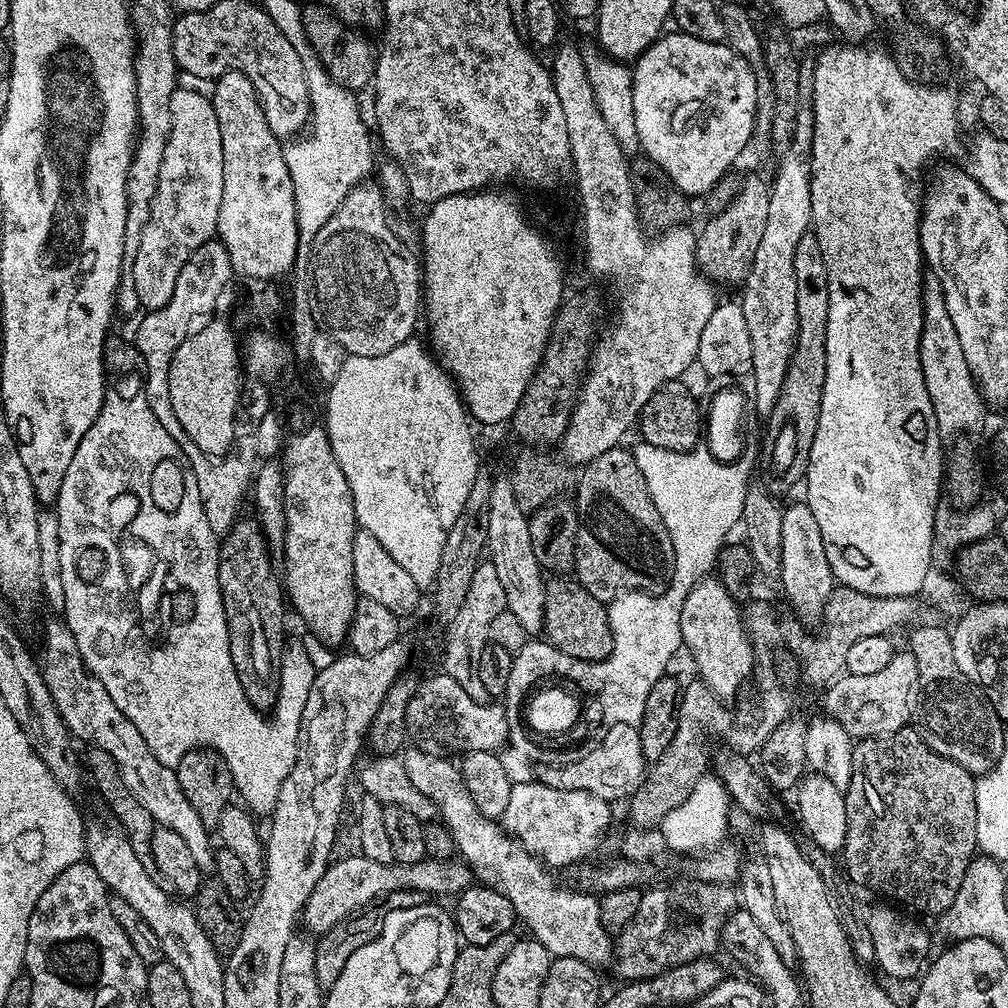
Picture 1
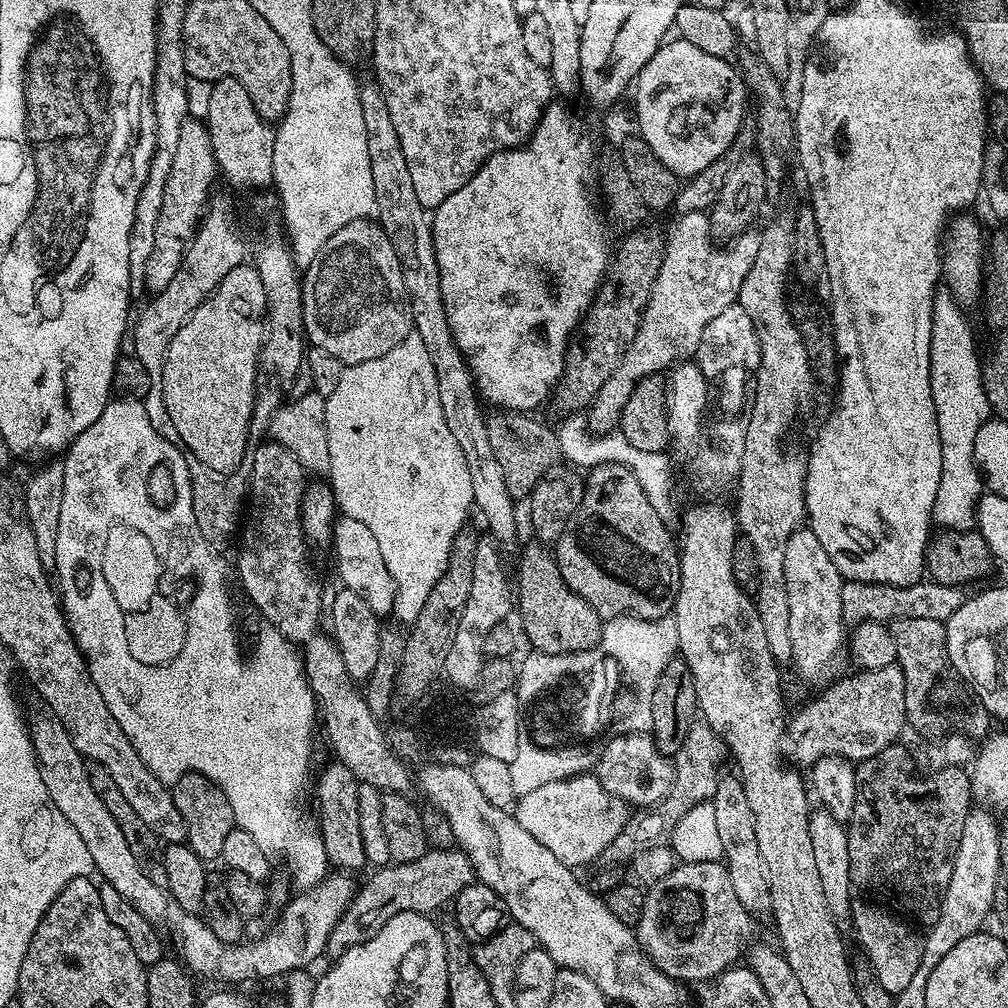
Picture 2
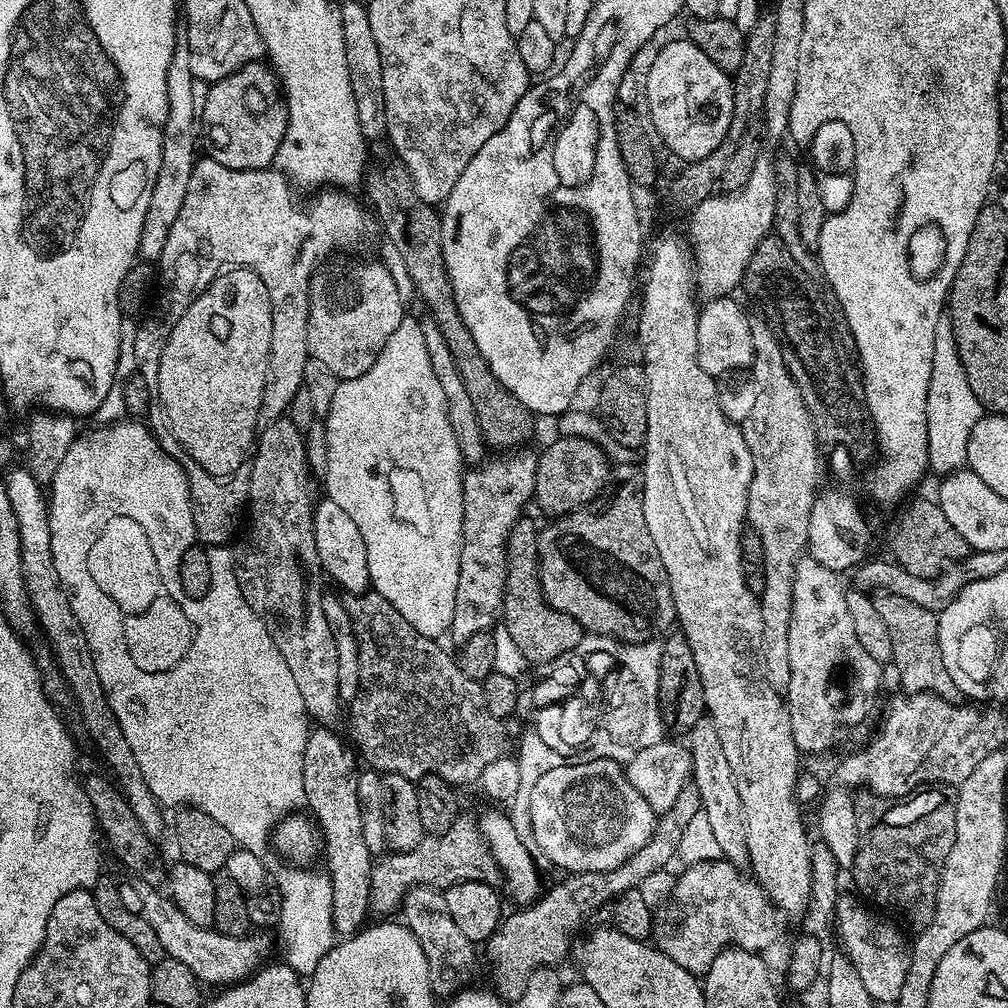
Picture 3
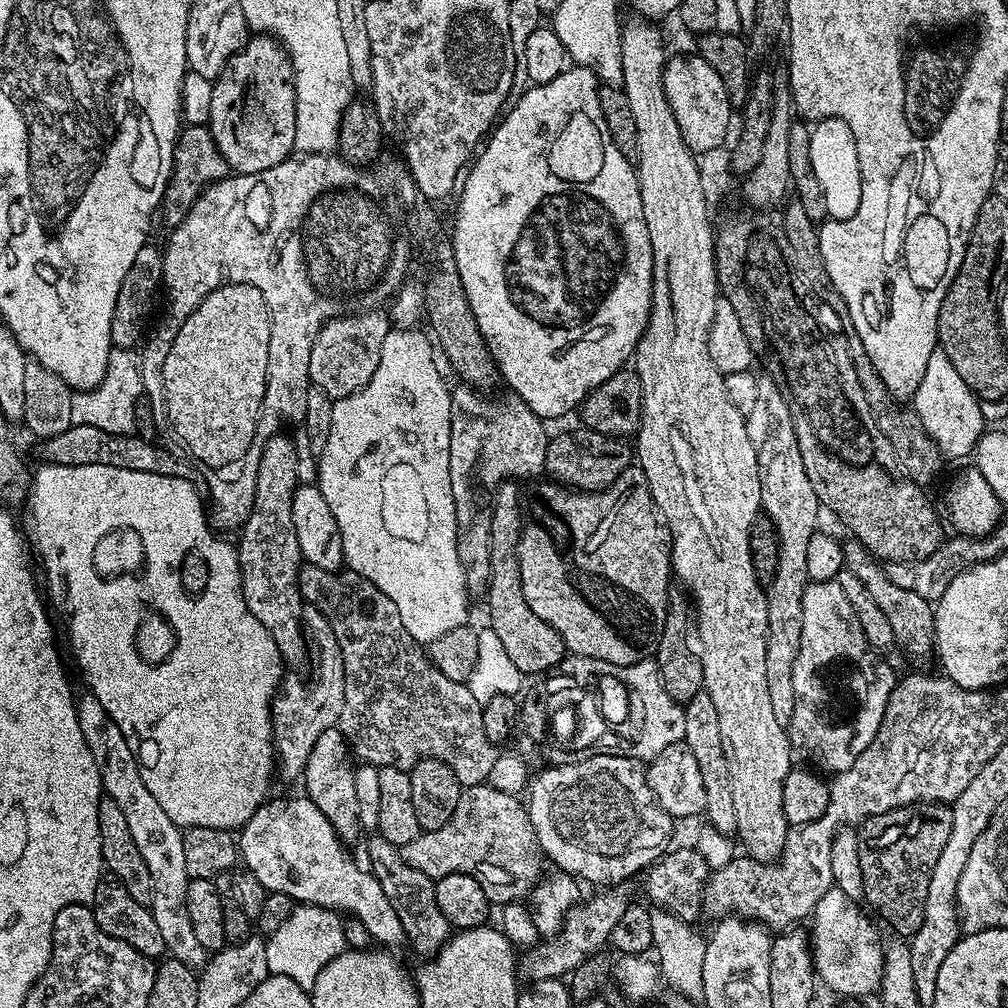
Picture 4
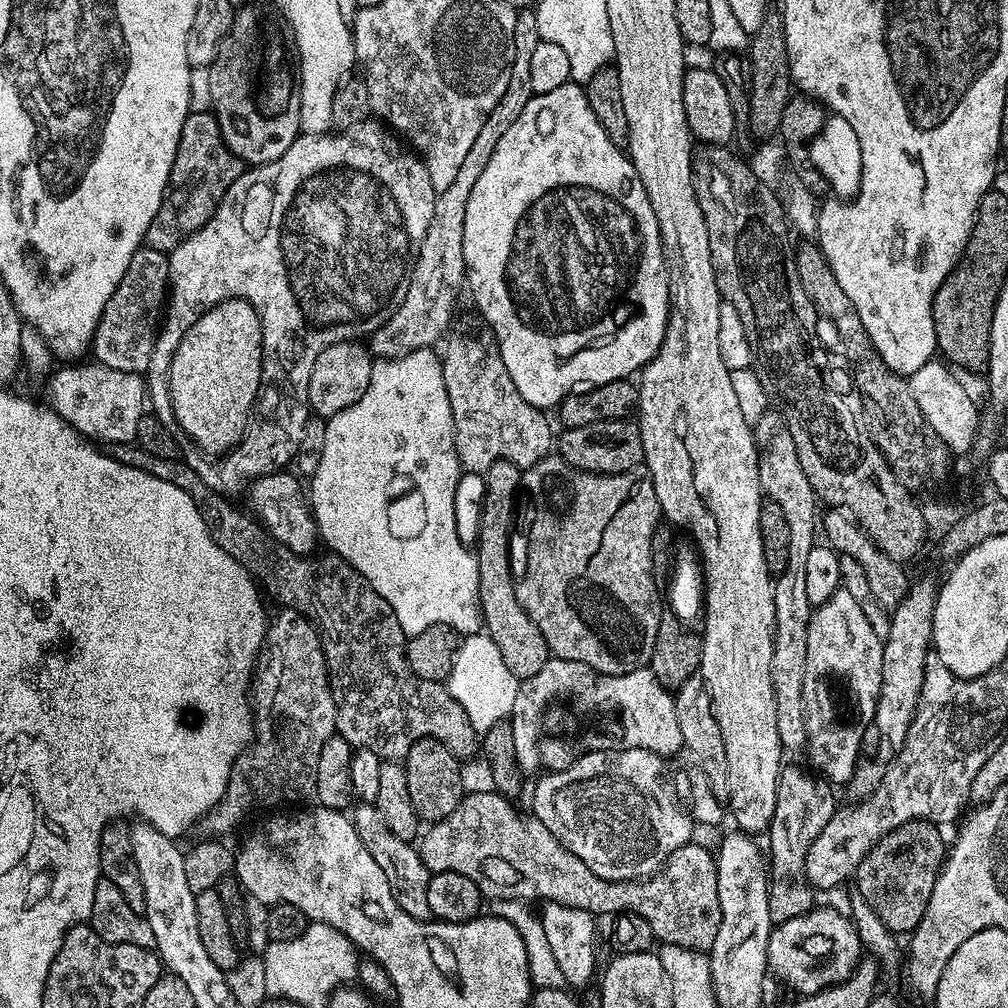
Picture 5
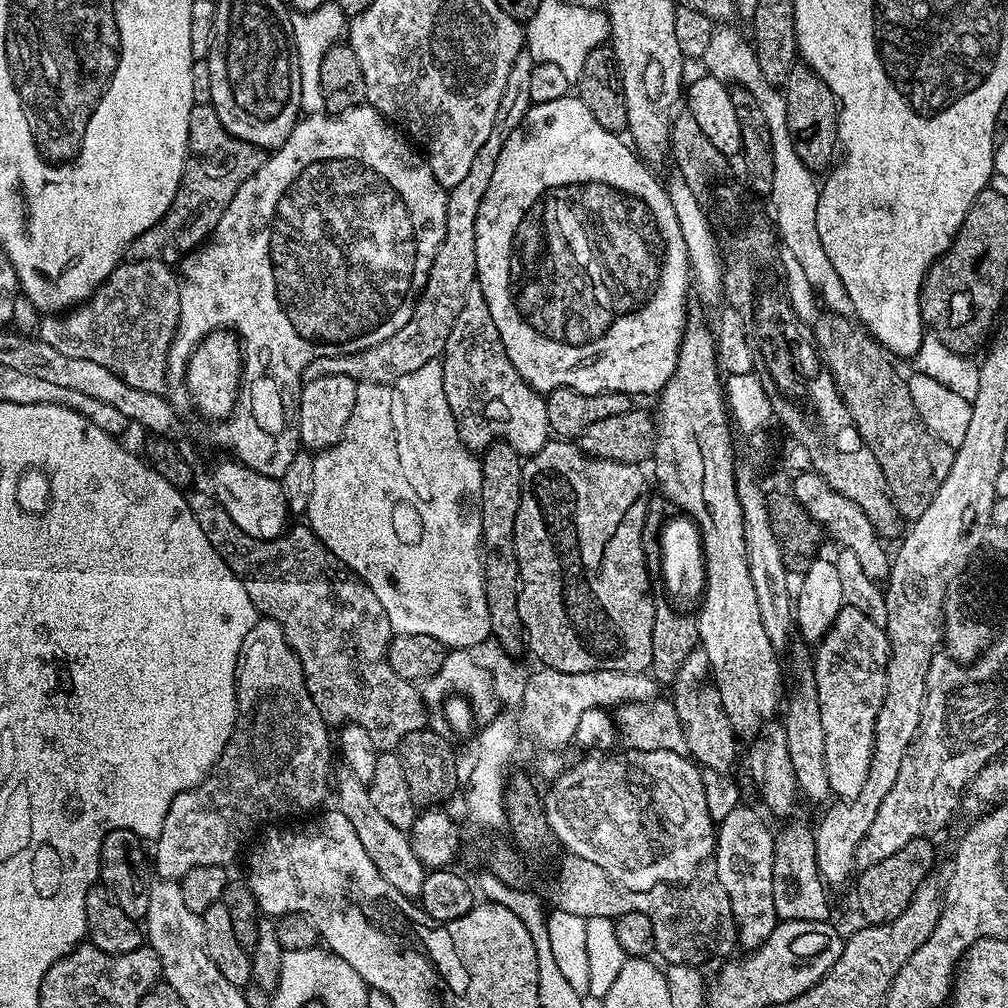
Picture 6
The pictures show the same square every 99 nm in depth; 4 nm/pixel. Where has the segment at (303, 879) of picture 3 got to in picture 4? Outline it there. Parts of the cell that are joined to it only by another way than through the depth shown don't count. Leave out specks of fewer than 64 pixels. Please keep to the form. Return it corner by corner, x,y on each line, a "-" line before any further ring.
301,904
293,907
290,918
267,937
269,973
288,977
306,990
311,989
325,966
347,949
344,925
343,919
329,908

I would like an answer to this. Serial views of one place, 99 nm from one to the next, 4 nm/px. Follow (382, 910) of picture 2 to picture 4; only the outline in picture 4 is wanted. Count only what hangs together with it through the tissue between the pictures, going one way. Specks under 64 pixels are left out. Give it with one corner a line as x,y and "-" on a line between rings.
487,782
461,791
458,806
446,826
429,832
421,831
414,842
406,842
400,848
400,857
414,866
414,870
422,870
422,874
426,874
434,882
446,874
470,874
476,879
478,886
482,886
486,898
496,906
510,904
529,895
530,889
538,880
536,856
538,857
538,845
525,801
520,796
502,794
502,790
494,790

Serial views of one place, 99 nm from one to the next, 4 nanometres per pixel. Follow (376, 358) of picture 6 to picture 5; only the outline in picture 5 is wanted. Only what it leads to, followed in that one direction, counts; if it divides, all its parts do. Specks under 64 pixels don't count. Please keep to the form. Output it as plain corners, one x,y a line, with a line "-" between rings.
517,11
510,82
506,82
506,91
502,93
502,98
498,98
498,106
494,106
486,122
482,122
482,130
478,130
478,138
474,138
474,143
470,145
470,154
466,154
454,182
450,182
446,190
436,193
434,218
430,218
430,226
426,226
426,238
422,240
422,250
418,252
418,262
412,271
412,281
406,290
406,298
391,318
370,337
370,352
373,357
397,360
399,356
405,356
414,350
432,348
435,340
449,331
454,320
452,311
456,308
456,299
460,296
460,288
462,292
466,284
462,254
462,226
466,226
466,202
470,199
482,170
486,170
490,163
490,157
494,155
494,149
498,146
502,134
506,134
506,130
510,130
510,126
518,122
518,114
526,110
526,102
530,102
534,95
530,90
530,57
534,55
534,46
538,46
540,42
535,11

